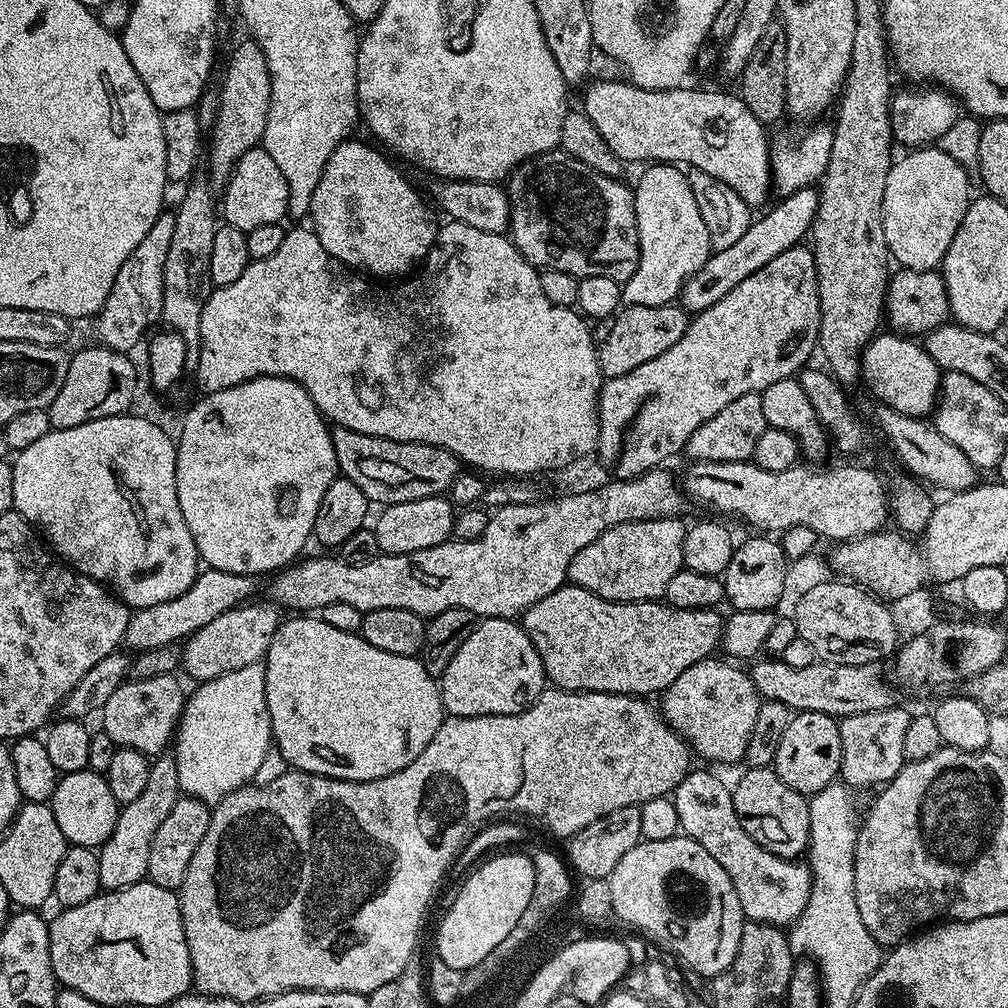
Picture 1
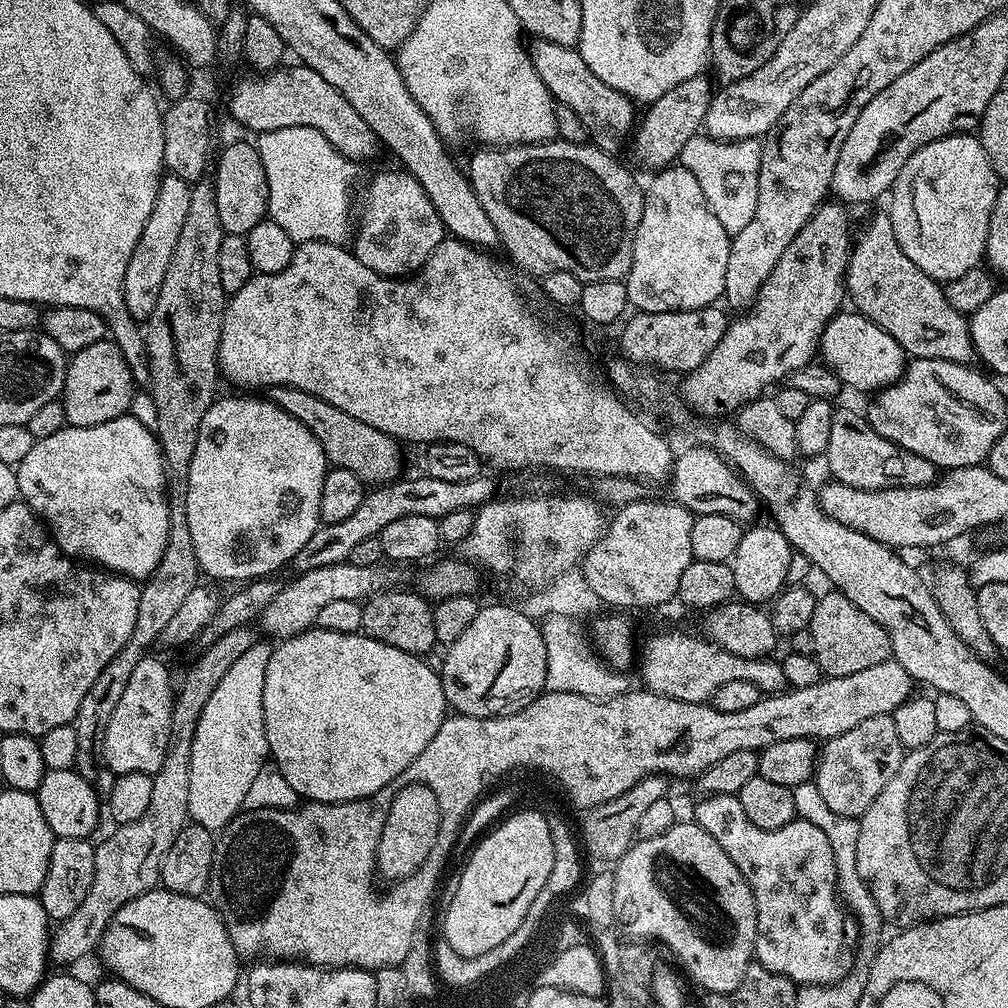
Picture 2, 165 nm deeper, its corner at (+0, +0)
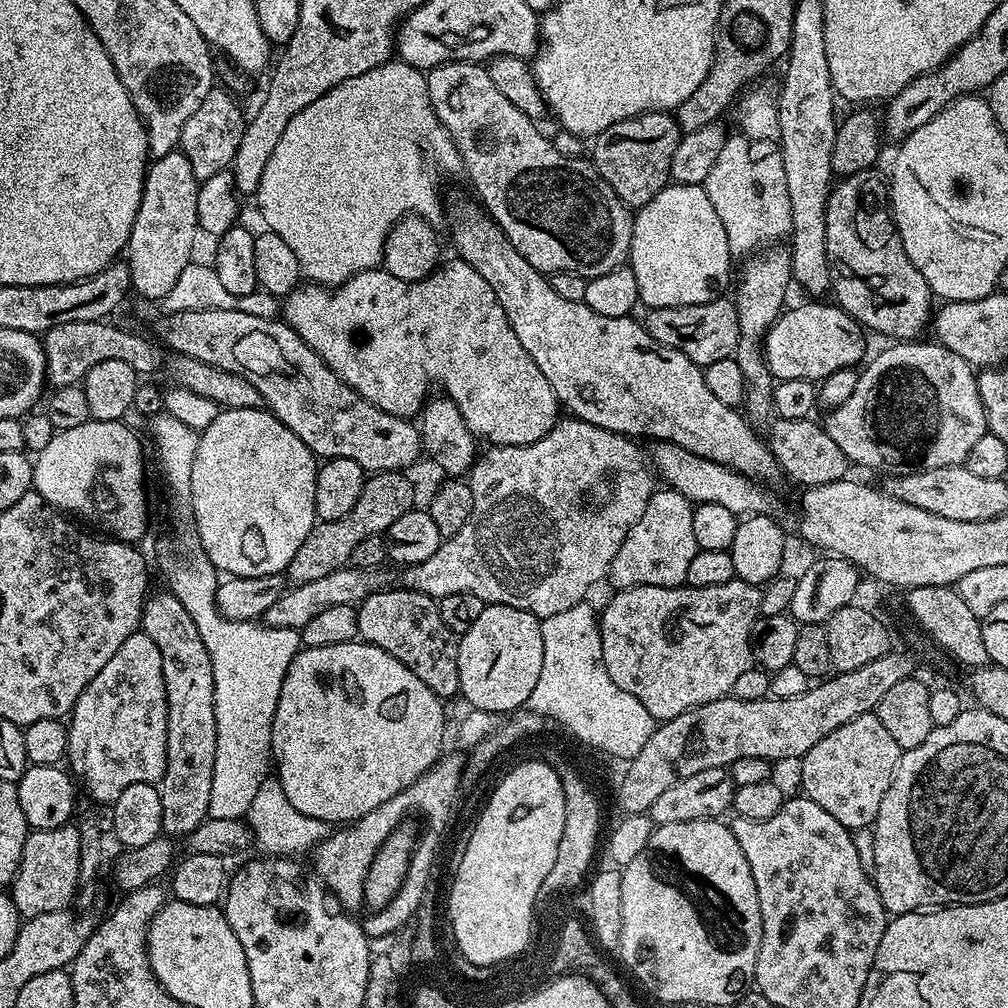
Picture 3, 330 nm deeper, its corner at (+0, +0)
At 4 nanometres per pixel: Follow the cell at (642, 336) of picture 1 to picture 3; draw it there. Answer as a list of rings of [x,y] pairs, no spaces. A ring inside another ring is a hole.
[[[721,298],[712,300],[709,304],[691,304],[673,308],[649,308],[643,314],[645,316],[642,316],[642,323],[644,329],[650,334],[650,338],[654,338],[654,342],[658,342],[662,346],[670,346],[674,350],[686,354],[686,358],[690,358],[690,362],[706,366],[710,362],[722,362],[722,358],[733,358],[736,355],[740,331],[738,330],[738,309],[731,299]]]

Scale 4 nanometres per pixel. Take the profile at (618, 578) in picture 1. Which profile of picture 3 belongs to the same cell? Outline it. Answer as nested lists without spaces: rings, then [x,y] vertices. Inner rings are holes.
[[[670,487],[661,489],[653,491],[642,518],[630,526],[622,546],[618,546],[618,554],[614,554],[607,578],[616,590],[638,586],[679,588],[684,584],[686,569],[698,550],[694,542],[694,505]]]

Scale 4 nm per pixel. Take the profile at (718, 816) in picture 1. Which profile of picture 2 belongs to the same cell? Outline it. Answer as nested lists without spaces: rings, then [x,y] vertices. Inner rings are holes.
[[[714,794],[697,801],[695,824],[730,854],[730,862],[738,866],[754,894],[758,914],[755,963],[766,966],[774,974],[782,974],[797,986],[837,984],[854,967],[854,944],[848,941],[848,924],[844,921],[846,908],[836,889],[834,850],[830,850],[826,834],[822,834],[814,822],[799,818],[778,830],[762,830],[762,826],[754,826],[754,822],[746,818],[739,795]]]

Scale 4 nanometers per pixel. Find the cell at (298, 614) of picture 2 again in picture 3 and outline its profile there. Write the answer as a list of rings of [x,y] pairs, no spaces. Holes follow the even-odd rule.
[[[561,418],[557,420],[555,426],[546,435],[538,438],[538,442],[530,442],[522,446],[501,444],[489,447],[487,449],[489,452],[485,456],[483,453],[477,459],[472,466],[470,475],[467,477],[470,490],[474,494],[474,510],[470,514],[470,522],[466,522],[466,526],[462,526],[462,530],[458,530],[458,534],[447,537],[441,542],[438,550],[434,550],[434,554],[430,554],[430,558],[426,558],[426,562],[405,567],[403,569],[403,587],[433,598],[439,598],[446,594],[458,594],[459,592],[478,594],[478,598],[482,598],[485,605],[505,604],[506,606],[514,606],[518,610],[526,610],[541,618],[559,614],[564,610],[570,610],[576,604],[585,603],[587,590],[597,580],[607,577],[610,566],[614,562],[614,554],[618,554],[618,546],[622,546],[630,526],[634,526],[634,522],[638,522],[638,518],[642,518],[642,510],[646,510],[654,491],[654,485],[652,485],[652,476],[654,480],[653,465],[650,463],[645,449],[643,452],[636,444],[639,443],[631,436],[602,430],[602,426],[594,426],[585,420]]]

